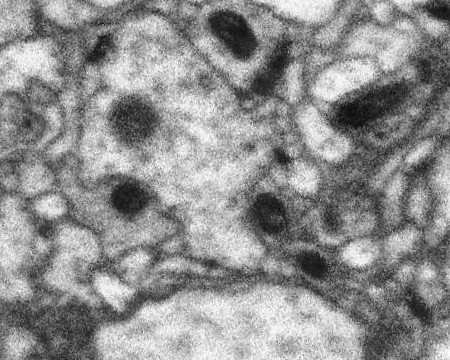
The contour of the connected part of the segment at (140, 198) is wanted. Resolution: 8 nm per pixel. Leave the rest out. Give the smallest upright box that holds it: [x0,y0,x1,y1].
[55,154,181,264]

